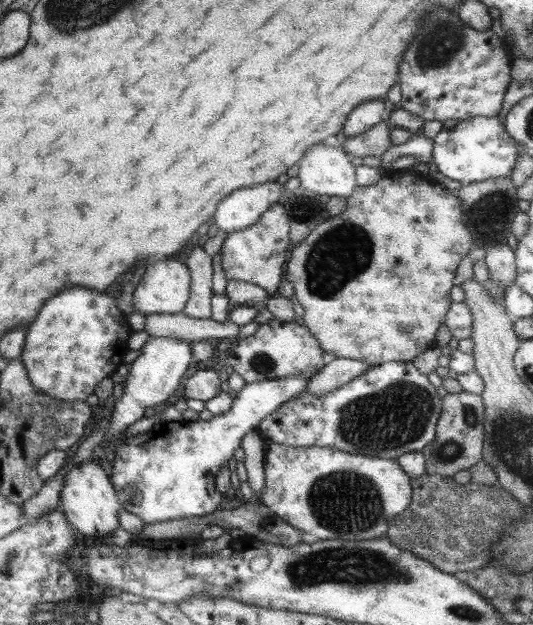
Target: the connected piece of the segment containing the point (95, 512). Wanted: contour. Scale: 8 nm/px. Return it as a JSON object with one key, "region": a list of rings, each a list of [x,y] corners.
{"region":[[[95,458],[85,459],[67,471],[60,509],[66,513],[67,520],[76,530],[93,539],[110,534],[114,528],[117,528],[118,496],[111,484],[109,474],[105,474],[105,468],[101,468],[95,462]]]}

